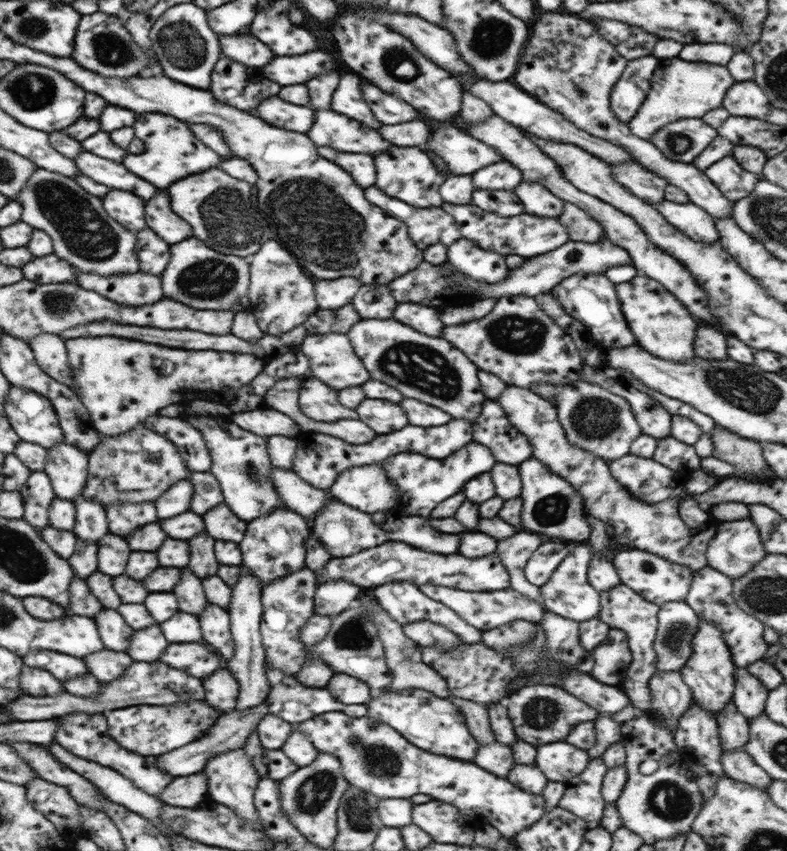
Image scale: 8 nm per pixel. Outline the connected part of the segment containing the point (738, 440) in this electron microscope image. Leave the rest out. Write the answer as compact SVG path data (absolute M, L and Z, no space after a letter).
M716 424L711 434L714 450L711 456L735 466L734 476L768 479L771 468L763 457L762 444L756 440L742 438Z

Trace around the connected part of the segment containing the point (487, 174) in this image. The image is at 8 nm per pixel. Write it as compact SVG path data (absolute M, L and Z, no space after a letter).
M500 161L484 170L478 170L474 176L474 186L478 190L512 190L522 182L521 170L511 162Z

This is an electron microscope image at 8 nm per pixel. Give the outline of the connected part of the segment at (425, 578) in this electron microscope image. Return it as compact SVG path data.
M386 542L382 546L376 546L370 550L362 550L345 558L332 558L328 566L315 572L318 586L331 580L347 580L356 586L369 588L386 584L387 582L408 581L413 585L436 584L472 592L492 592L511 588L509 574L504 565L500 564L500 558L496 558L496 552L484 558L464 558L460 554L442 556L442 554L428 554L424 550L416 550L404 542Z

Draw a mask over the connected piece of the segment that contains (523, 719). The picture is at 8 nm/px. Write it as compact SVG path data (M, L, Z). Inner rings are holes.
M540 682L520 687L506 698L505 705L517 738L535 747L565 741L578 723L594 721L600 714L595 708L568 694L556 684L548 685Z

